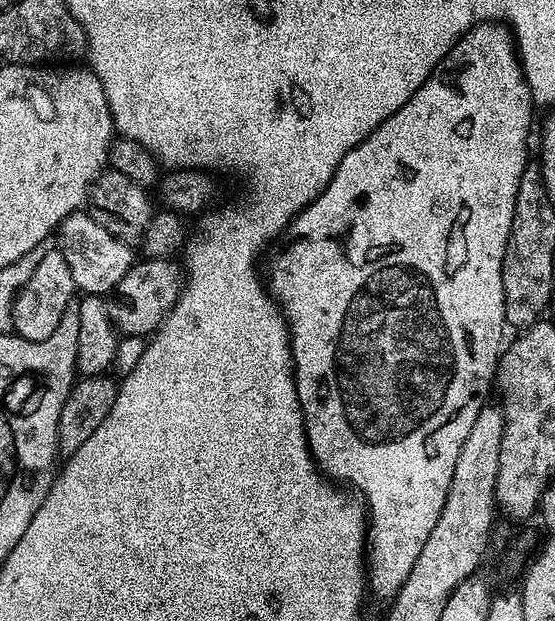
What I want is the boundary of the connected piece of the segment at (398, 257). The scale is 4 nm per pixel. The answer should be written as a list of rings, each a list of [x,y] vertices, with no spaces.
[[[503,23],[475,25],[442,58],[439,67],[436,68],[435,75],[429,77],[426,83],[422,83],[422,87],[418,87],[418,91],[414,91],[414,95],[405,105],[398,107],[398,111],[394,111],[394,115],[390,115],[390,119],[382,122],[366,140],[358,143],[358,147],[354,147],[349,151],[346,159],[342,159],[342,163],[338,163],[338,167],[334,171],[334,175],[327,187],[288,225],[286,236],[279,242],[279,245],[281,244],[280,250],[277,251],[276,258],[272,261],[272,278],[266,281],[266,285],[270,290],[271,296],[275,298],[279,308],[282,310],[283,320],[288,323],[290,361],[294,366],[294,376],[296,378],[296,397],[300,400],[300,407],[304,411],[304,434],[308,436],[306,447],[312,453],[312,459],[316,462],[317,470],[325,478],[331,479],[336,483],[352,481],[353,487],[360,489],[361,494],[359,493],[359,496],[366,502],[366,585],[370,590],[371,596],[373,593],[376,597],[395,598],[401,587],[406,583],[414,563],[418,563],[418,555],[422,555],[422,547],[426,547],[426,537],[430,535],[430,531],[434,531],[434,523],[438,523],[438,515],[446,503],[446,495],[452,482],[454,467],[458,463],[458,455],[462,451],[462,443],[466,443],[466,435],[470,435],[470,427],[474,427],[474,419],[478,419],[478,411],[489,400],[488,392],[491,389],[493,392],[494,389],[494,382],[490,380],[490,375],[496,375],[496,366],[500,364],[500,354],[502,346],[505,344],[504,329],[506,330],[506,299],[502,291],[502,259],[504,258],[510,227],[514,219],[514,199],[518,195],[518,183],[522,179],[522,171],[530,164],[528,132],[532,129],[532,109],[534,110],[532,92],[528,86],[528,80],[524,77],[524,70],[516,52],[514,38],[509,26]]]

